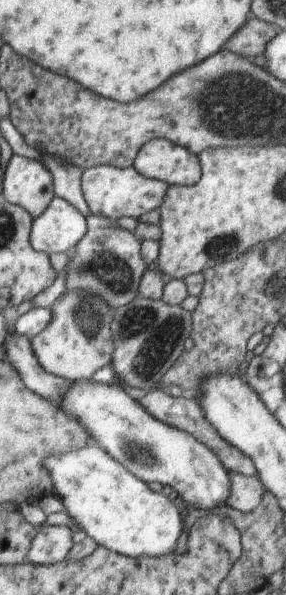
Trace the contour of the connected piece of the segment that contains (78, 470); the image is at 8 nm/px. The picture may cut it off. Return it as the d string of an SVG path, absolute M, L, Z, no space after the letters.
M89 441L76 451L43 457L42 467L48 472L54 488L53 495L61 502L67 516L87 537L95 541L97 547L102 546L128 557L156 557L173 553L173 545L181 532L181 518L177 508L159 492L151 492L144 481L133 476L94 442Z

